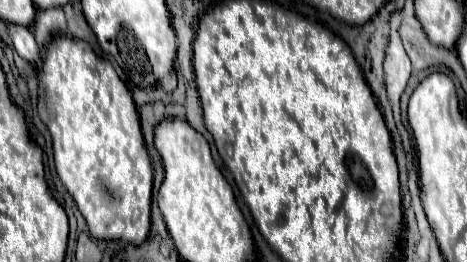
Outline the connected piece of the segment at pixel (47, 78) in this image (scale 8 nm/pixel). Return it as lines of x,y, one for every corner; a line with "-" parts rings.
56,37
46,47
44,65
40,67
40,101
46,105
40,109
42,119
54,141
56,173
74,197
82,217
88,223
88,231
96,239
124,239
132,245
140,245
150,235
150,197
152,197
152,161
144,145
140,131
140,117
132,101
130,91
110,65
110,61
98,57
94,51
86,55
84,45
72,37

